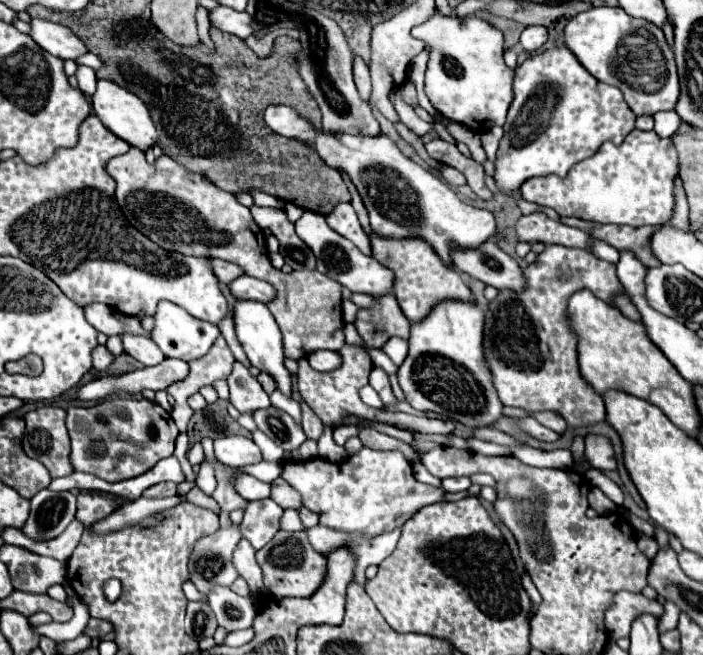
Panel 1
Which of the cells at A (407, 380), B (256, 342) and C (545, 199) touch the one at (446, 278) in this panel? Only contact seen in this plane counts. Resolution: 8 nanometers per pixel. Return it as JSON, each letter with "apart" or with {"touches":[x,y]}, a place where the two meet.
{"A":{"touches":[442,300]},"B":"apart","C":"apart"}

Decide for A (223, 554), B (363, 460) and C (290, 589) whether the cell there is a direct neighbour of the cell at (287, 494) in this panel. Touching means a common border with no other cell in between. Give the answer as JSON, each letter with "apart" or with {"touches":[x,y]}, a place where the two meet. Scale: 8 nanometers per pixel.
{"A":"apart","B":{"touches":[293,489]},"C":"apart"}

